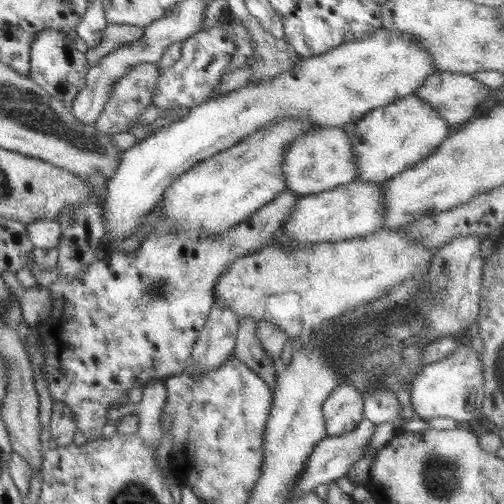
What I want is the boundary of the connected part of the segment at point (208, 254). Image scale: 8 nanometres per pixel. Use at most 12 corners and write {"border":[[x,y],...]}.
{"border":[[284,189],[218,237],[150,235],[75,279],[28,259],[48,392],[87,442],[185,370]]}

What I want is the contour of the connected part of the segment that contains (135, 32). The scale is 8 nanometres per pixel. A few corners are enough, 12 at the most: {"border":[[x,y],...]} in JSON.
{"border":[[107,24],[100,44],[85,53],[89,66],[120,45],[136,42],[144,29]]}

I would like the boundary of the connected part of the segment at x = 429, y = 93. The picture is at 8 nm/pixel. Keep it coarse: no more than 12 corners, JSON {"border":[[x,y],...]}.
{"border":[[436,71],[413,95],[449,125],[471,120],[494,90],[471,74]]}

